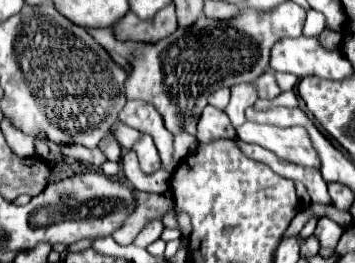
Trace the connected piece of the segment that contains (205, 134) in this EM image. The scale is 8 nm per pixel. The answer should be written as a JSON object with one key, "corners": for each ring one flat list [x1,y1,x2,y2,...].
{"corners":[[207,105,197,123,199,143,207,143,211,139,233,139,233,137,235,137,235,129,229,117,225,115,225,111,219,111,213,105]]}

